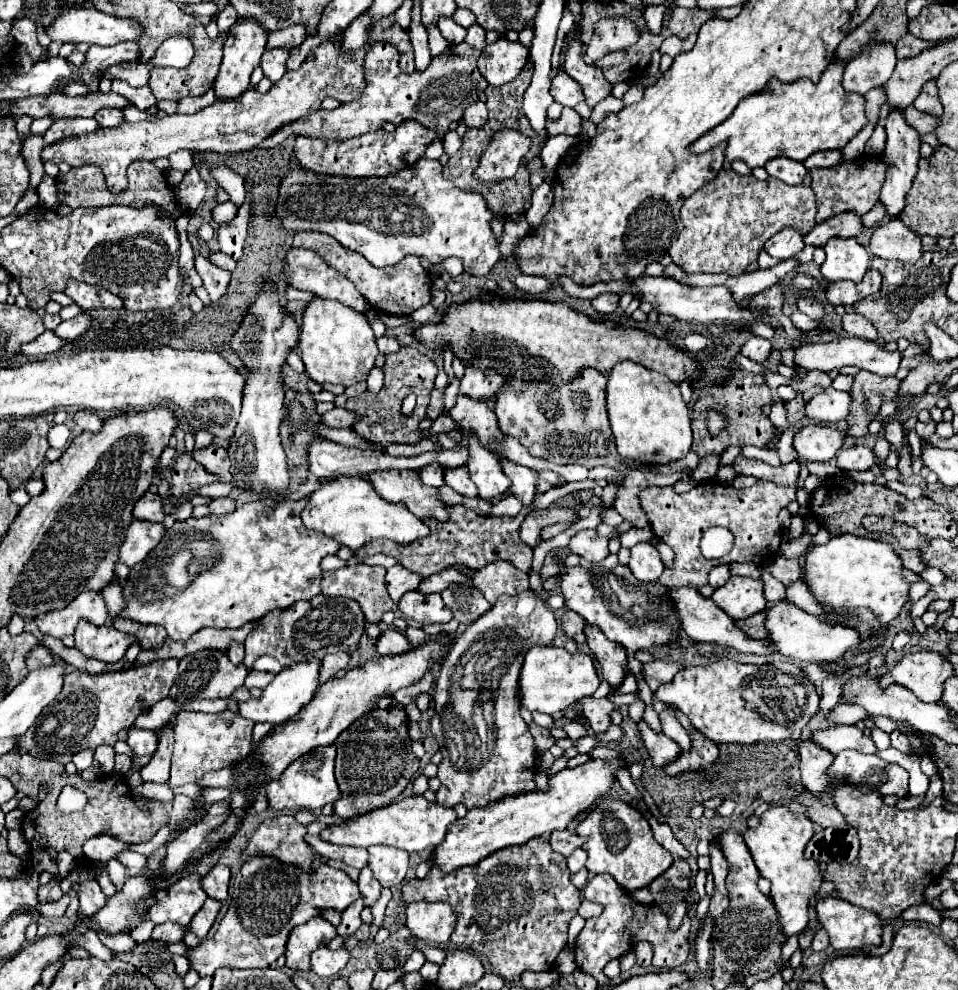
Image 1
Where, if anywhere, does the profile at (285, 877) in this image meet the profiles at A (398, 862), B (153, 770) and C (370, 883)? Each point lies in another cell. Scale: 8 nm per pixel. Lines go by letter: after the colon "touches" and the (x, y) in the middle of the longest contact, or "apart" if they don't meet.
A: apart
B: apart
C: touches (359, 890)

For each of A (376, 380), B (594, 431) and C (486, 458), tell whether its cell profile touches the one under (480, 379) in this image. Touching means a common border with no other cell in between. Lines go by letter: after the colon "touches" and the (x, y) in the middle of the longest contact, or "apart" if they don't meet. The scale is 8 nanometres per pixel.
A: apart
B: touches (499, 391)
C: apart

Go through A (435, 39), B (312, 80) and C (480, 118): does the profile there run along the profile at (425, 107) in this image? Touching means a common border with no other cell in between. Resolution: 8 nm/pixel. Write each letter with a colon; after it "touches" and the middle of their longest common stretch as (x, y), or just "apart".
A: touches (442, 53)
B: touches (284, 125)
C: touches (467, 107)

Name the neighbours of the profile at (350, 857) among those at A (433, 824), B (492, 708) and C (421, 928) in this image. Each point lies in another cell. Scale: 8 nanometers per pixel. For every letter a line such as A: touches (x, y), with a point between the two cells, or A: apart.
A: touches (341, 844)
B: apart
C: apart

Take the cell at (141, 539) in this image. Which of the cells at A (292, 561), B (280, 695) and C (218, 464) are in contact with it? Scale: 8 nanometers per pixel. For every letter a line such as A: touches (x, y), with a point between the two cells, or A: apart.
A: touches (150, 551)
B: apart
C: apart

